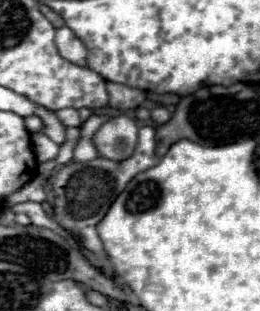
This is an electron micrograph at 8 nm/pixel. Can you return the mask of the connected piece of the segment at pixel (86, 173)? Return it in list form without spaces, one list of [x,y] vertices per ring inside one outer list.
[[[142,126],[138,146],[136,146],[134,154],[124,162],[112,162],[112,160],[106,160],[106,158],[98,156],[90,162],[68,162],[58,170],[56,180],[52,184],[54,218],[62,228],[76,234],[82,240],[86,250],[90,250],[98,256],[106,256],[104,246],[102,246],[102,242],[98,238],[98,232],[96,232],[96,224],[106,216],[108,208],[118,198],[118,194],[126,188],[126,184],[138,172],[142,172],[146,168],[152,168],[156,164],[156,154],[154,154],[156,138],[154,136],[156,136],[154,126]]]

